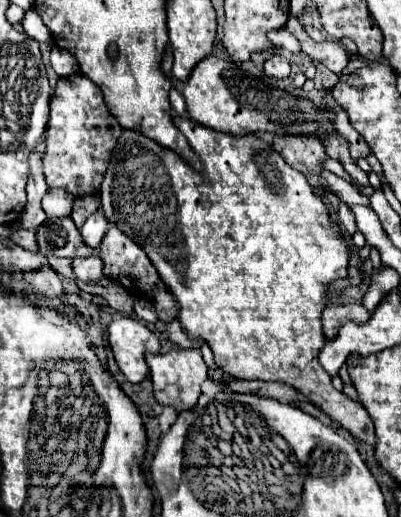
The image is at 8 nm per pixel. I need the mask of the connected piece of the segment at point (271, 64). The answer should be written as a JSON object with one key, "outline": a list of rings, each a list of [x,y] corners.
{"outline":[[[281,54],[271,56],[265,62],[265,74],[273,76],[273,78],[287,78],[289,76],[289,60],[285,56],[281,56]]]}

